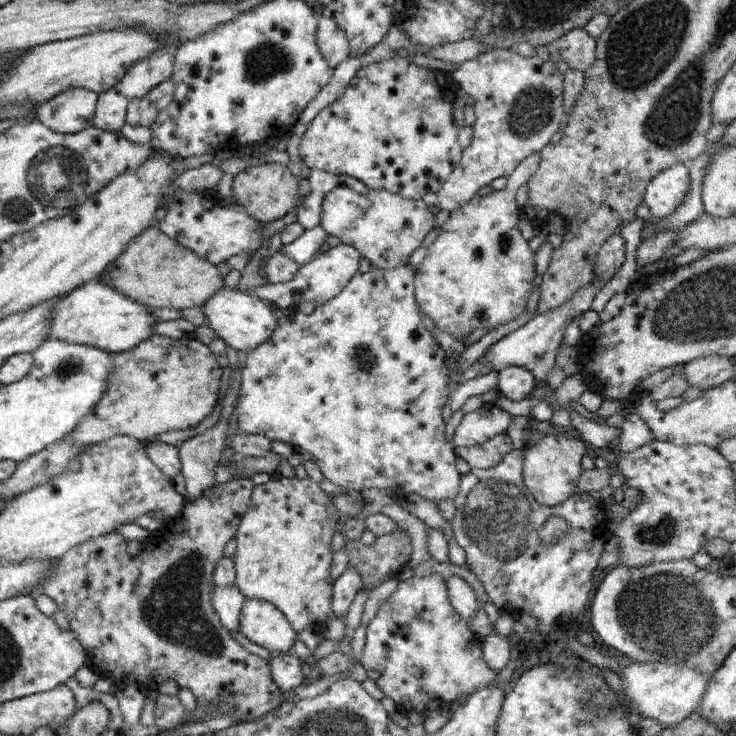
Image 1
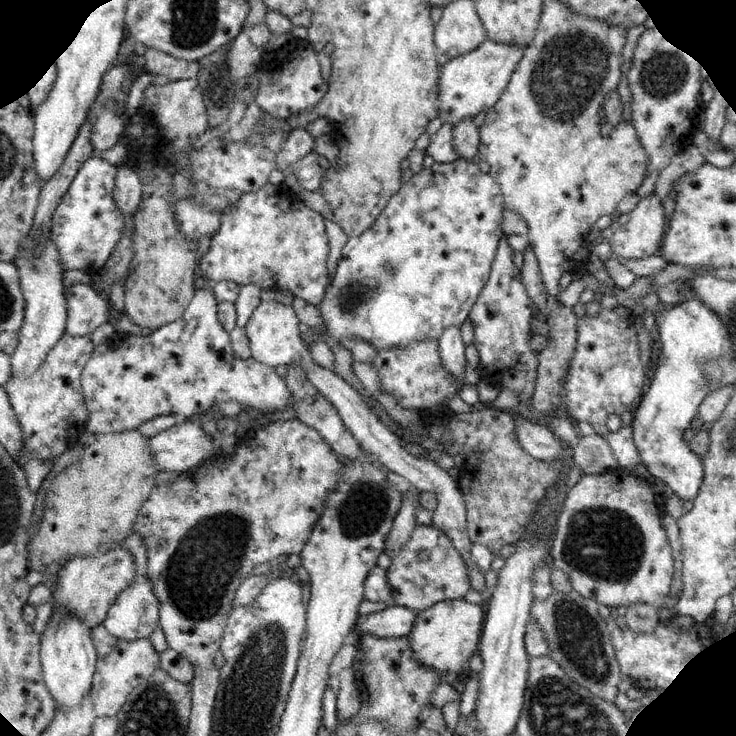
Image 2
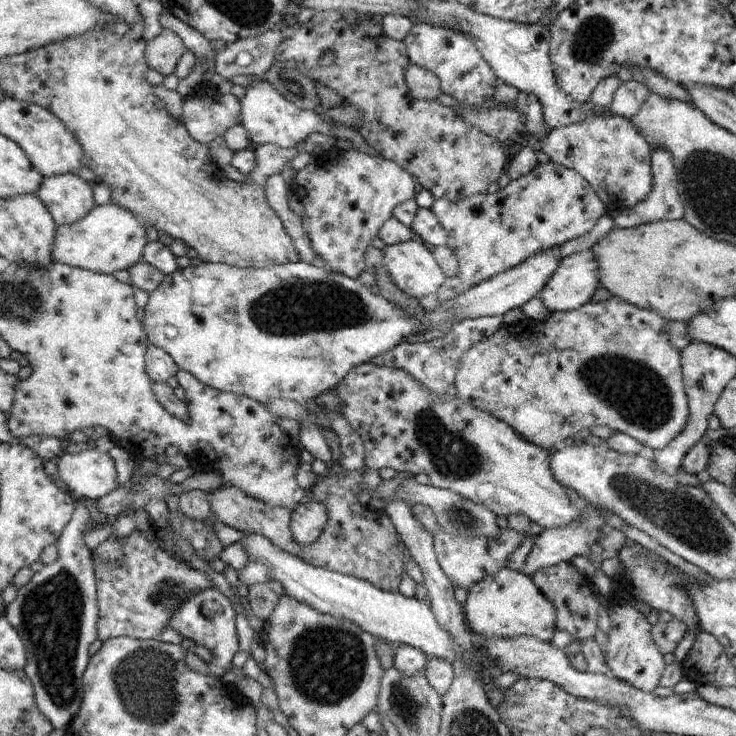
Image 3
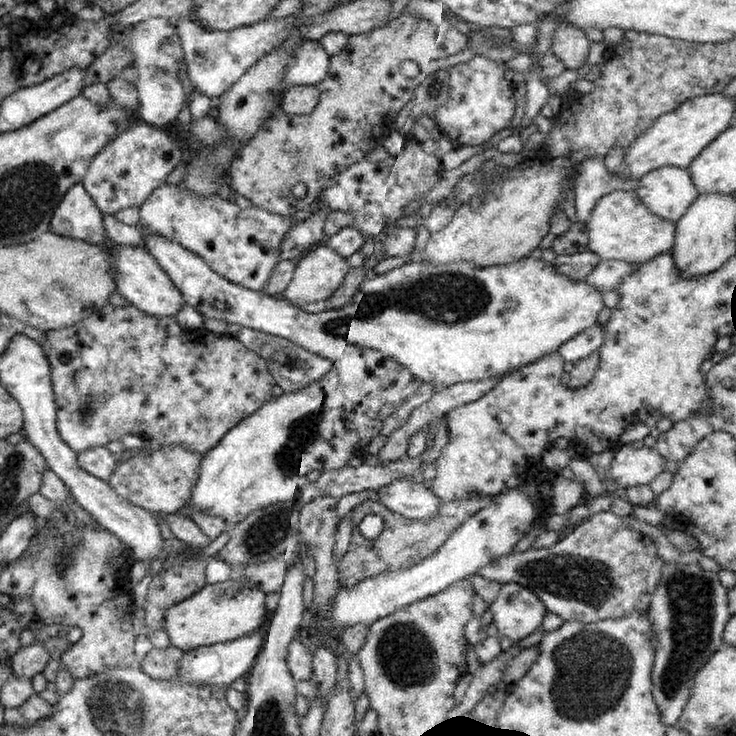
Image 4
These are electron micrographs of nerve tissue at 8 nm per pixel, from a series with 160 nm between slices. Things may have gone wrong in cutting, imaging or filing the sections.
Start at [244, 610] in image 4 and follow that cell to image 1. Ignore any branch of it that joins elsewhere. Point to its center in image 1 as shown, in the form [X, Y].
[260, 622]

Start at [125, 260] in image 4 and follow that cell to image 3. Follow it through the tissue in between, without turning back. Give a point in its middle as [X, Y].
[575, 279]

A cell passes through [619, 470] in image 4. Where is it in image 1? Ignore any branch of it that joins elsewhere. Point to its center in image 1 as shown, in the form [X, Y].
[728, 412]

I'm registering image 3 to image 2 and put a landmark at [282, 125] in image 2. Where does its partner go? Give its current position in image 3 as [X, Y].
[256, 135]

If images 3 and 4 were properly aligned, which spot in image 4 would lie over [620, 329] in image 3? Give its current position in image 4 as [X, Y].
[112, 341]

